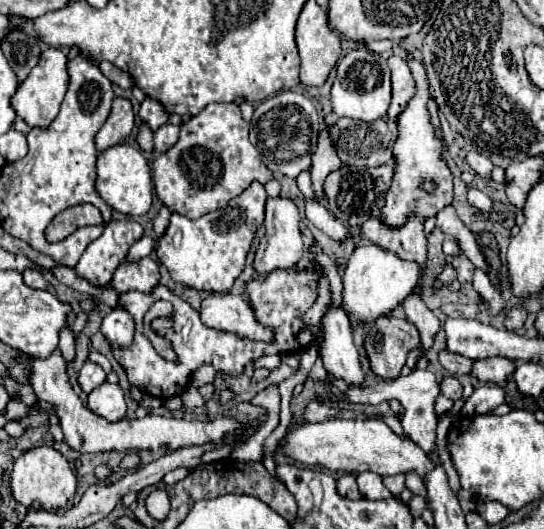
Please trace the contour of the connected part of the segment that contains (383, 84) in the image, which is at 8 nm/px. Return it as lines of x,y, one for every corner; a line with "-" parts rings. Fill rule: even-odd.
357,49
345,55
337,65
337,77
331,89
331,105
337,117
349,117
357,121
375,121
387,115
391,103
391,69
383,55
367,49

